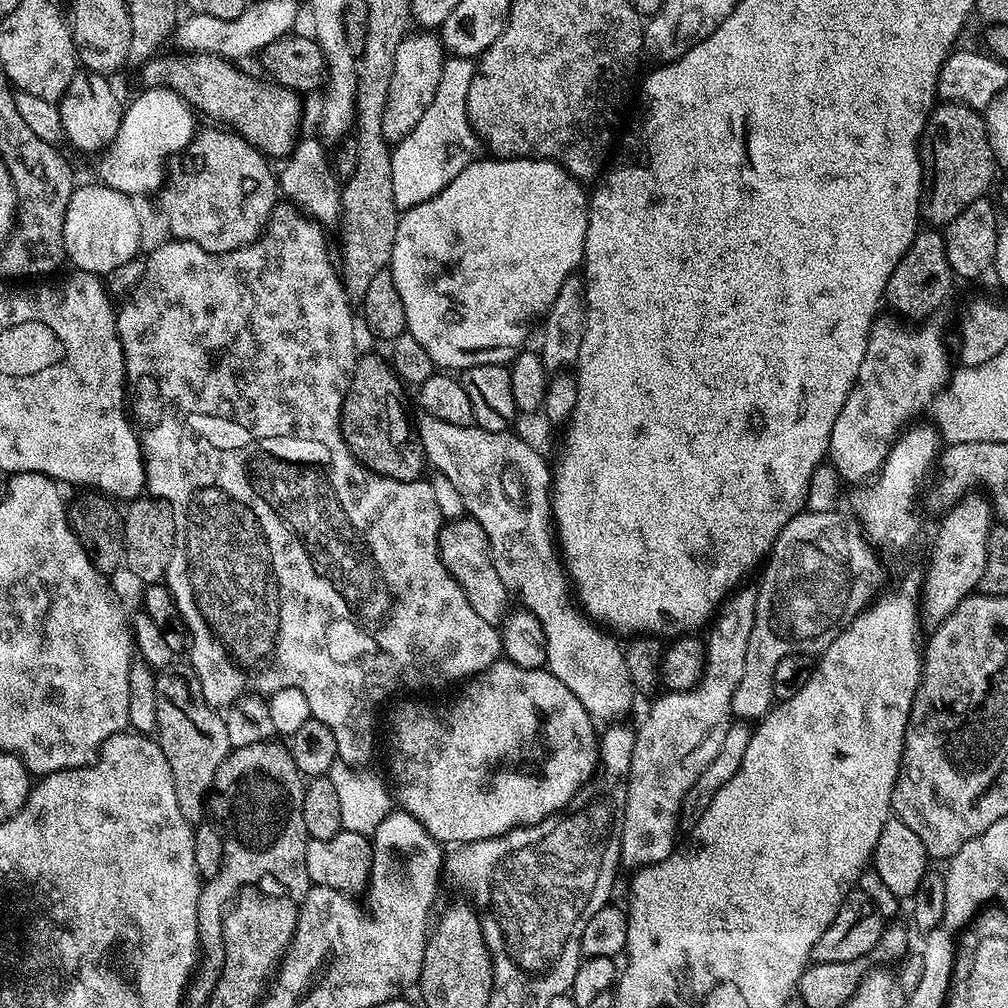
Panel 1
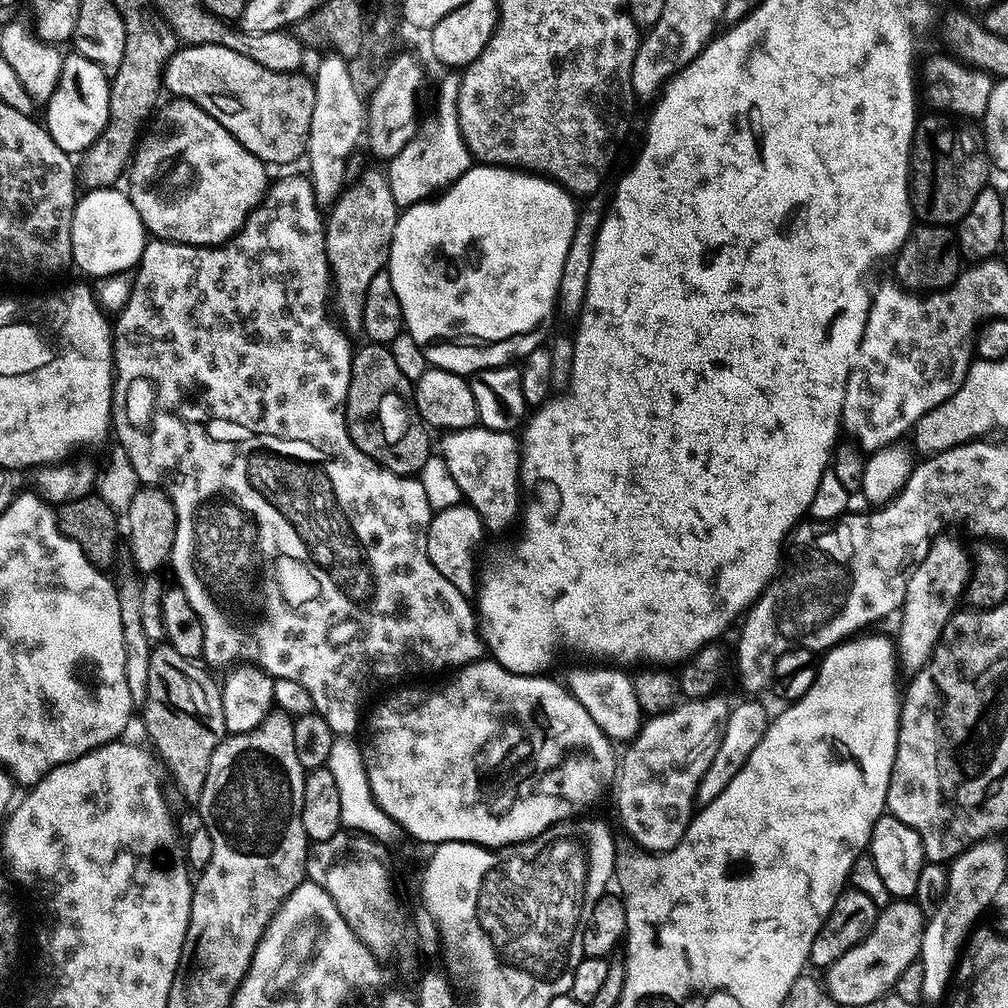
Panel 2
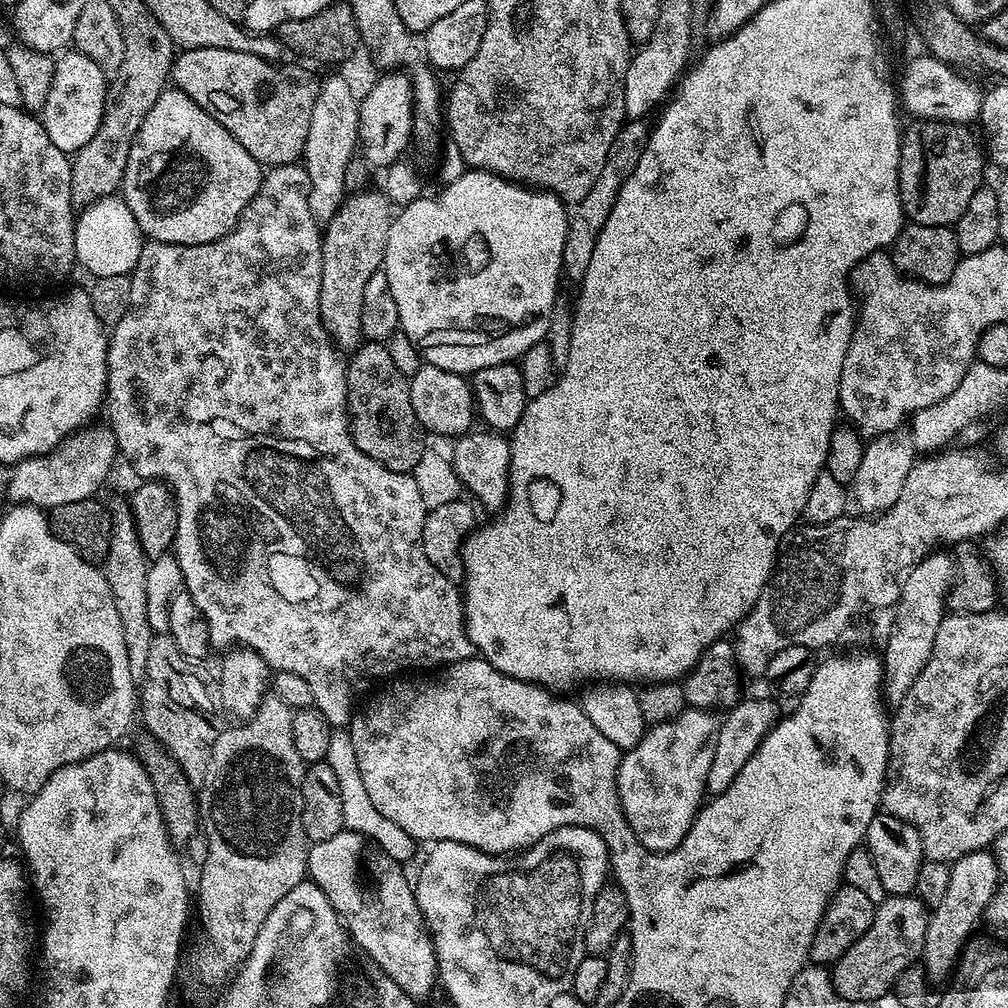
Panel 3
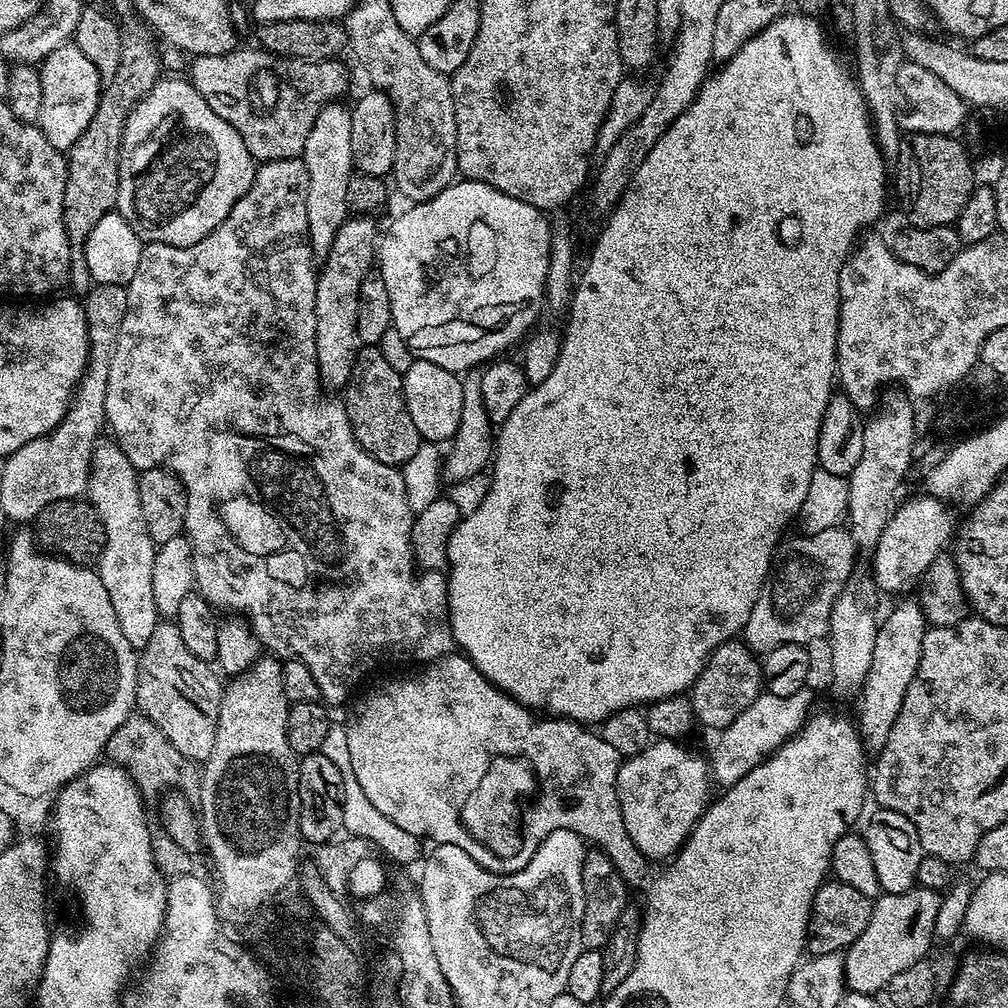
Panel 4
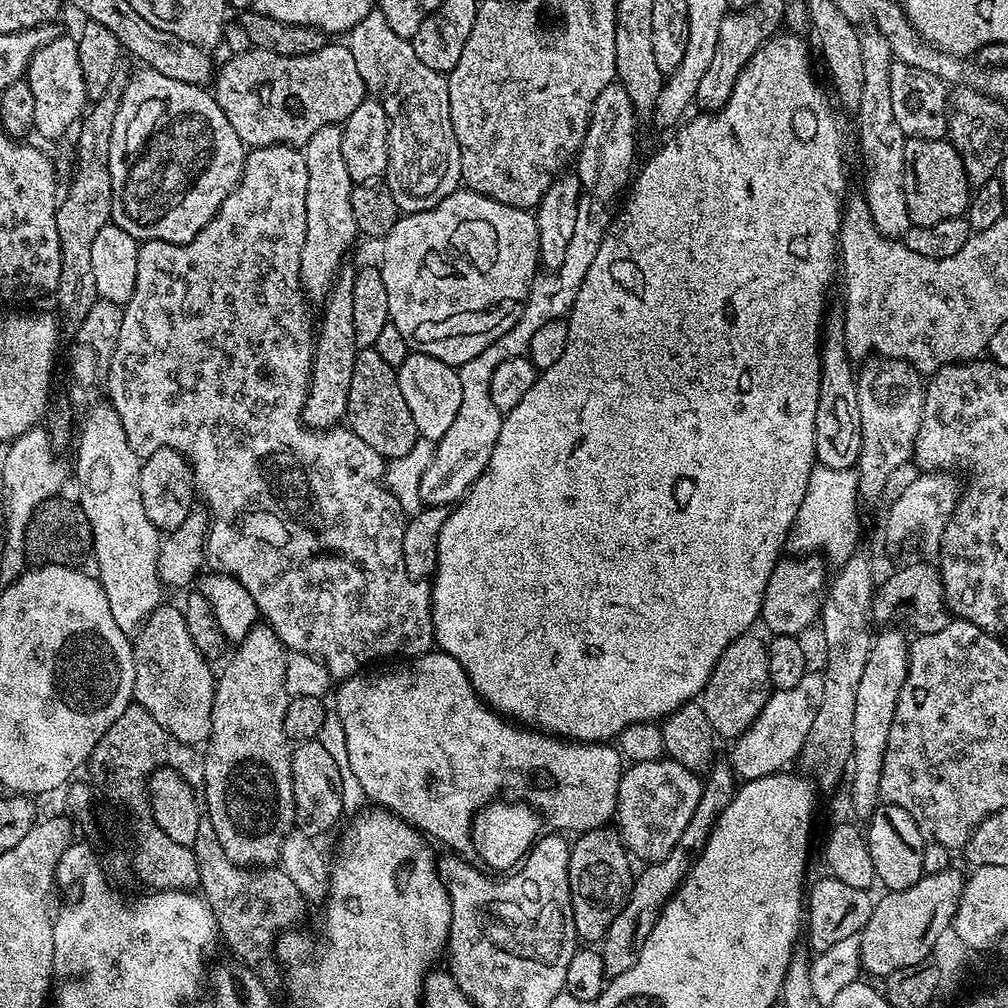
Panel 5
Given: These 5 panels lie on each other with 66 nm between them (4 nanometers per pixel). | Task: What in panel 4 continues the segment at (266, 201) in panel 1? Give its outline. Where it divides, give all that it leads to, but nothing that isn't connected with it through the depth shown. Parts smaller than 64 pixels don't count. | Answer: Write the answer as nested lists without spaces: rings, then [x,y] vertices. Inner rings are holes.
[[[161,78],[145,96],[137,102],[122,134],[120,147],[120,177],[115,211],[149,244],[169,244],[185,248],[202,242],[234,210],[234,202],[250,190],[256,177],[257,161],[252,159],[246,142],[226,122],[218,118],[214,110],[198,94],[198,90],[184,78]]]

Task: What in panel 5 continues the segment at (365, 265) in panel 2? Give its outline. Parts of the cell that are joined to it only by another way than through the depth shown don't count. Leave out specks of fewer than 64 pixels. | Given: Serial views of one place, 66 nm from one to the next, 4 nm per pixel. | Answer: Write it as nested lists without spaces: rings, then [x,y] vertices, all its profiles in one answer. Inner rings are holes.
[[[341,267],[336,281],[328,292],[328,297],[322,301],[324,313],[320,316],[320,329],[314,332],[314,347],[312,349],[312,376],[308,379],[308,396],[304,400],[304,422],[313,430],[335,428],[348,415],[350,400],[350,378],[354,374],[354,358],[357,354],[356,339],[354,338],[354,278],[356,268]]]

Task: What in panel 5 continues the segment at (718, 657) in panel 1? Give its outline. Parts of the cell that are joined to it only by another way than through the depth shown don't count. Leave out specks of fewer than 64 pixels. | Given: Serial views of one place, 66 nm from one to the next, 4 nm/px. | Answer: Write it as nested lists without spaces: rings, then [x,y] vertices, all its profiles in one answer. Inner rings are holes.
[[[665,758],[654,762],[638,762],[628,764],[620,773],[620,785],[616,795],[615,823],[624,847],[628,849],[633,857],[636,856],[640,862],[651,862],[666,858],[674,846],[678,846],[678,838],[682,838],[682,830],[690,823],[690,818],[694,818],[694,810],[698,806],[702,780],[697,773],[690,772],[685,766],[678,762]]]

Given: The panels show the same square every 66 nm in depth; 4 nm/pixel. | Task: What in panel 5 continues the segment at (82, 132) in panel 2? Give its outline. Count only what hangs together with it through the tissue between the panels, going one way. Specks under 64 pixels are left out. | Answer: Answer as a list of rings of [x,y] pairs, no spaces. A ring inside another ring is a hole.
[[[57,34],[35,52],[28,63],[26,79],[34,93],[35,135],[56,140],[68,132],[68,127],[75,125],[83,117],[89,103],[86,82],[83,78],[82,62],[78,62],[77,37]]]

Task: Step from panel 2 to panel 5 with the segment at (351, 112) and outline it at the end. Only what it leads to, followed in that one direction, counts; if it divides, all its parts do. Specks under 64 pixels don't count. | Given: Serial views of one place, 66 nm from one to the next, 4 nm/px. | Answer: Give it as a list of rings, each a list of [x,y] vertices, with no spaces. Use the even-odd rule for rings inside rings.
[[[331,124],[318,130],[314,133],[314,138],[304,144],[302,151],[306,158],[306,174],[310,174],[310,182],[306,190],[306,242],[302,245],[300,287],[309,301],[322,302],[328,297],[328,292],[345,263],[344,255],[347,254],[348,247],[358,238],[354,211],[351,210],[351,192],[354,185],[350,172],[346,170],[346,162],[342,159],[342,134],[337,125]]]

